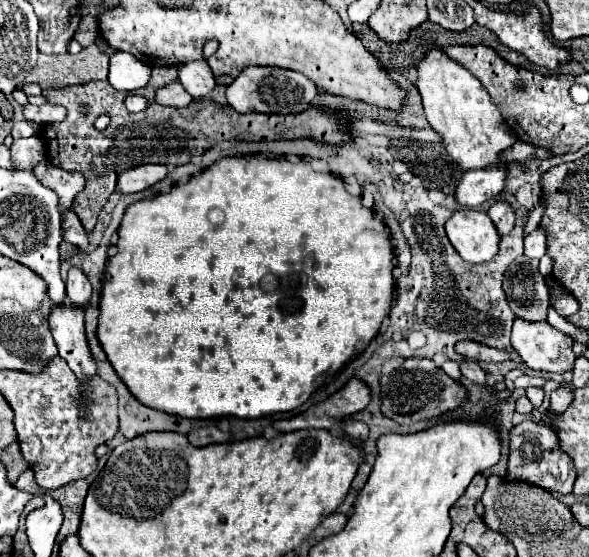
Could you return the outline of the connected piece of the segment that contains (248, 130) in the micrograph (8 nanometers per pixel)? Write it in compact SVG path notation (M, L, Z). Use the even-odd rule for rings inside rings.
M155 67L151 81L139 89L149 101L149 107L141 113L129 113L125 109L125 97L129 93L113 89L107 81L91 81L85 85L71 85L63 89L47 89L43 95L53 105L63 105L67 109L67 119L61 123L45 125L43 141L47 145L47 161L65 169L81 171L85 175L85 189L75 195L73 211L79 215L87 233L93 231L95 221L109 195L115 189L117 177L137 165L161 163L167 167L185 165L193 155L203 155L219 141L279 141L279 139L313 139L319 143L343 145L351 141L349 125L341 117L341 111L327 107L309 107L303 113L247 113L241 115L233 107L223 107L211 99L193 101L193 107L165 107L155 103L155 91L167 83L177 81L177 67ZM89 103L89 115L81 115L81 105ZM99 115L109 115L109 127L101 133L93 127ZM111 159L111 161L107 161Z

